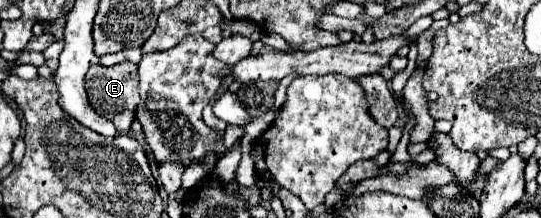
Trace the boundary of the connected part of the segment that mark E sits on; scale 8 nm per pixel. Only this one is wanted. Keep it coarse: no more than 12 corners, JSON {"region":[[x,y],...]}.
{"region":[[130,61],[86,73],[92,109],[126,133],[136,117]]}

